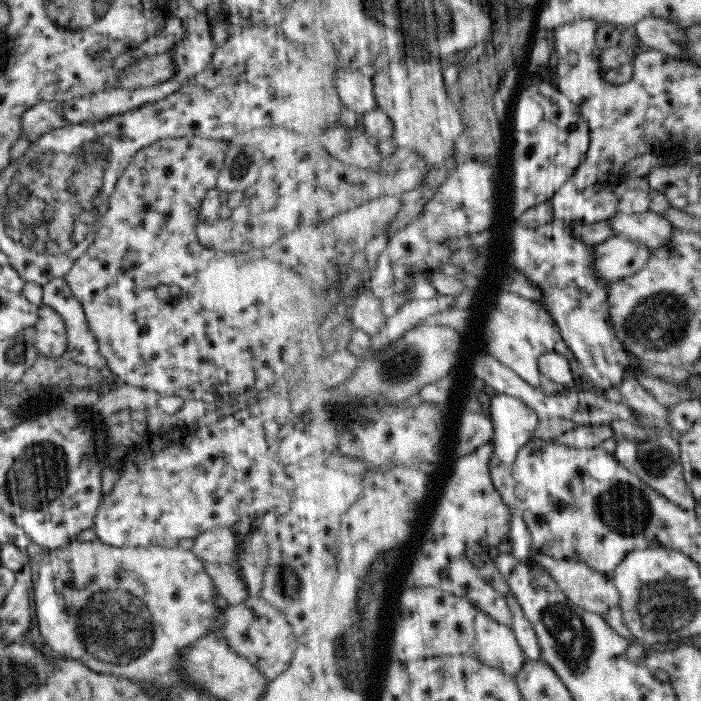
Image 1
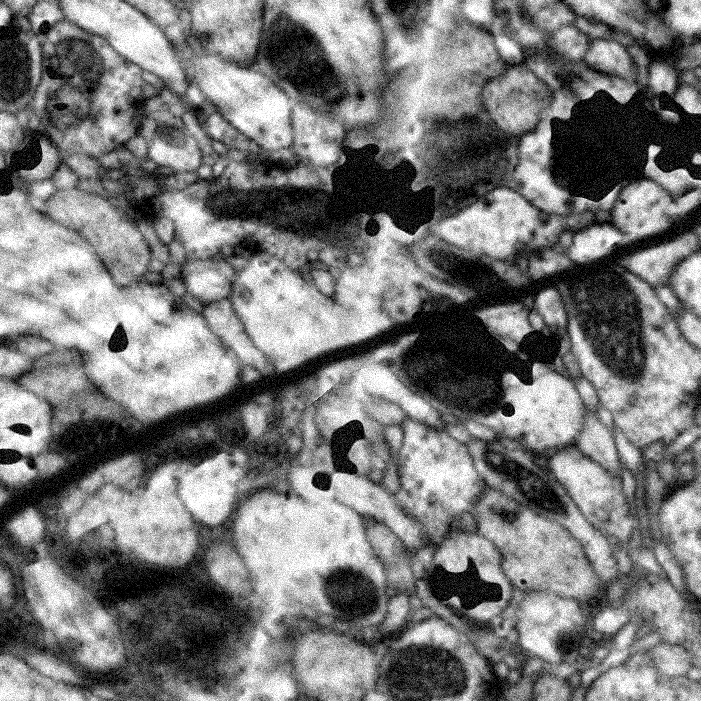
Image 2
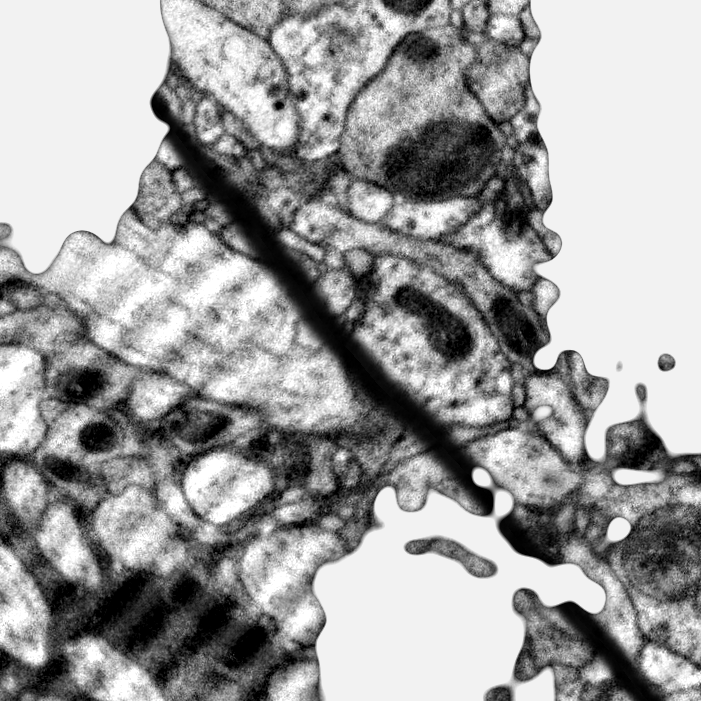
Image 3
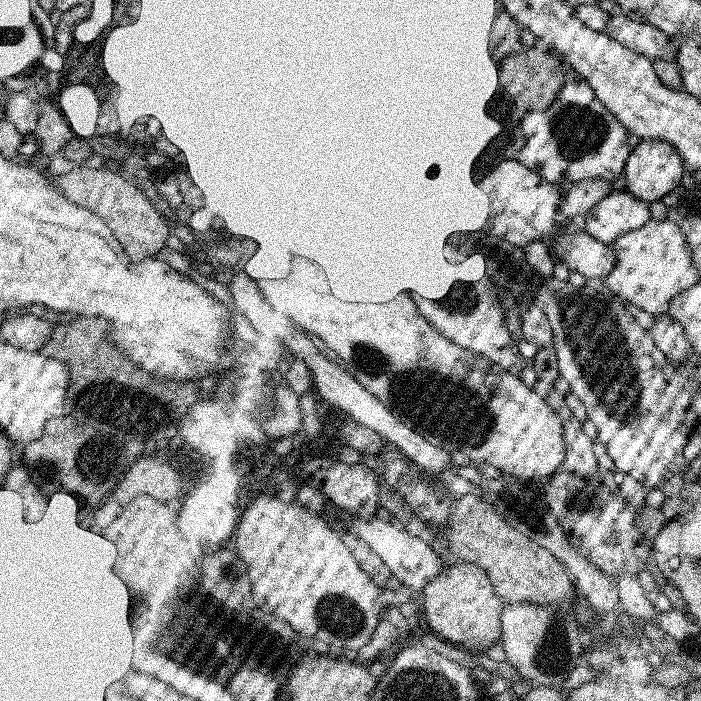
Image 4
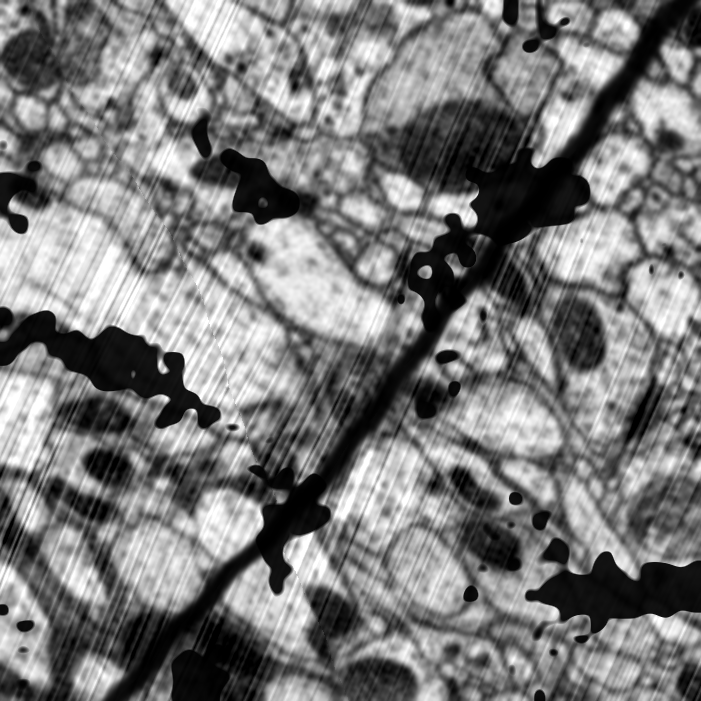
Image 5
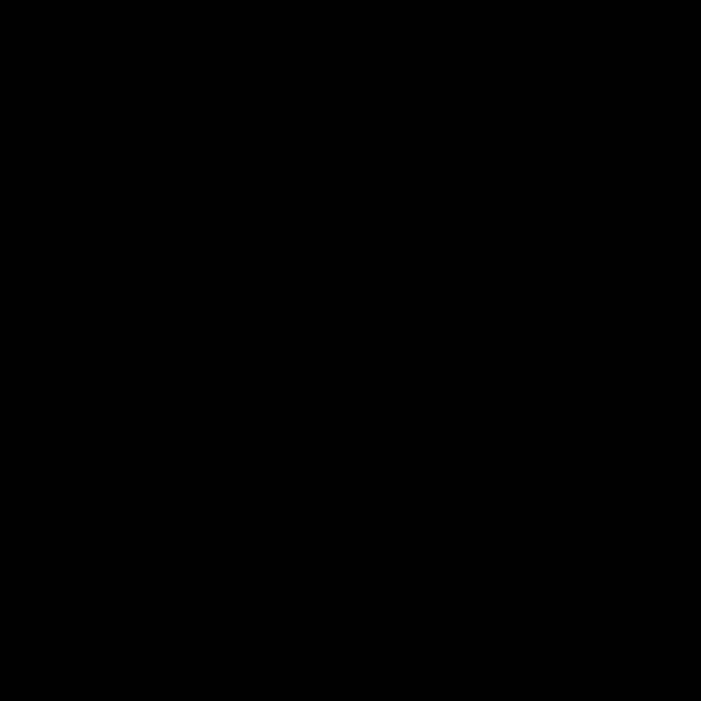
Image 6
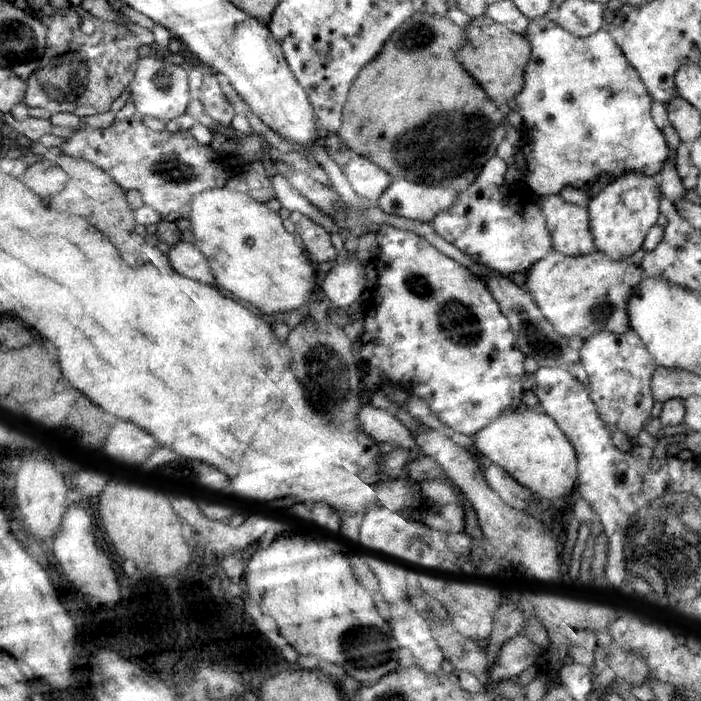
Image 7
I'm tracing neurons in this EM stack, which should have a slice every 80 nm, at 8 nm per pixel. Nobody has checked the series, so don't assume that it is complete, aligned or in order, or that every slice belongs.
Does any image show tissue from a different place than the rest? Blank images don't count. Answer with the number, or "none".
1

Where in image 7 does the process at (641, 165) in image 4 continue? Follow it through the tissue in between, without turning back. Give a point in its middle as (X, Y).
(621, 215)

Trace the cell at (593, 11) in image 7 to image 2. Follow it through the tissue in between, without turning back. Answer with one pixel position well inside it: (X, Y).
(610, 58)

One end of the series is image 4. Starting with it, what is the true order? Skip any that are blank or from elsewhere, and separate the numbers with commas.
4, 2, 5, 3, 7

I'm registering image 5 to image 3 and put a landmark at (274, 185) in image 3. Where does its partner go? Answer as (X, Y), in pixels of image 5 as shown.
(309, 164)

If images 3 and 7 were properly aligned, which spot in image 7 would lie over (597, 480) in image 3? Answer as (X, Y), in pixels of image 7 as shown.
(599, 467)

